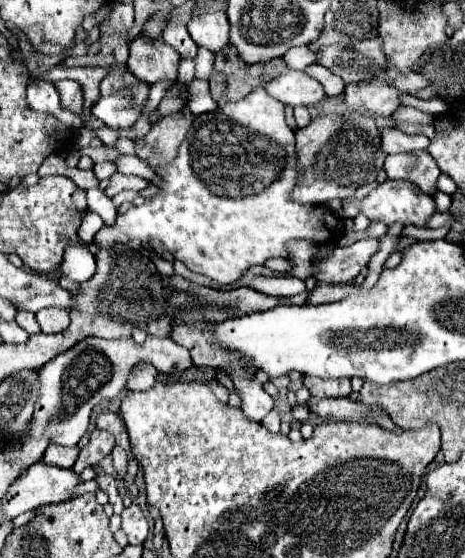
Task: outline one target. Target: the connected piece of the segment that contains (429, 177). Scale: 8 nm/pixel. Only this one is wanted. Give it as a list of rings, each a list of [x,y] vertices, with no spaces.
[[[427,150],[403,152],[389,156],[385,160],[385,170],[389,180],[413,180],[423,192],[435,194],[437,190],[437,176],[441,174],[437,162]]]

